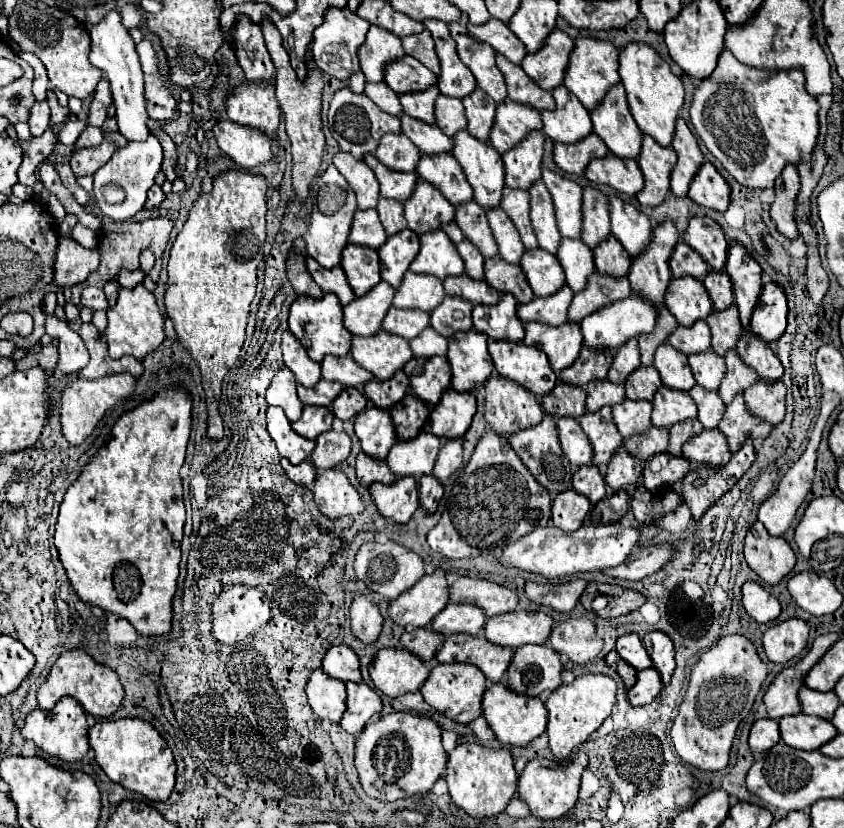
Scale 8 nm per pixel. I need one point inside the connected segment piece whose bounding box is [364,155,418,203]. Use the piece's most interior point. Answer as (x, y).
(399, 186)

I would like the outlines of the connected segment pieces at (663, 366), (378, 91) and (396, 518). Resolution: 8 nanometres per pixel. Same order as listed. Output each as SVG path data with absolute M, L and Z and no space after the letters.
M660 345L654 355L654 367L658 369L662 383L676 391L690 391L696 381L692 375L692 369L688 365L688 357L684 353L678 353L674 347Z
M382 81L378 85L374 83L366 83L366 91L364 91L382 111L400 117L402 115L402 105L400 105L400 97Z
M396 481L394 485L370 485L370 497L382 517L394 523L408 523L418 509L418 487L416 481Z

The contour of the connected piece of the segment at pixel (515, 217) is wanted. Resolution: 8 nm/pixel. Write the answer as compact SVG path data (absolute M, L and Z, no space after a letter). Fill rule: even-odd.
M504 189L502 209L512 219L512 223L516 225L516 229L520 231L524 247L526 249L536 249L538 241L536 241L536 233L534 233L532 221L530 221L530 199L528 199L528 191Z

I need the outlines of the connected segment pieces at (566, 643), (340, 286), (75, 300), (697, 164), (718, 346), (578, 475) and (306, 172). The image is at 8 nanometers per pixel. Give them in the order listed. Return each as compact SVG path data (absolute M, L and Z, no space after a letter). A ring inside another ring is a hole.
M568 619L568 621L562 621L558 623L552 633L550 633L550 647L560 653L560 655L566 655L572 663L586 663L590 659L594 659L600 649L602 649L602 639L596 635L596 627L590 619Z
M312 257L306 259L308 271L312 275L312 279L318 283L320 289L324 289L324 293L334 293L340 299L340 305L348 305L350 301L354 301L354 291L348 285L348 279L344 275L342 267L334 267L334 269L324 269L322 265L318 265Z
M102 217L102 229L98 231L98 249L100 249L100 265L94 273L90 273L90 277L78 285L71 287L71 302L76 306L81 304L80 297L84 287L88 285L98 285L104 287L108 281L114 281L118 277L118 273L122 269L130 269L130 271L138 271L140 269L140 261L138 255L144 249L150 249L156 255L156 263L150 271L150 277L156 281L160 275L160 267L162 267L162 255L166 249L166 243L170 239L170 231L174 227L174 221L168 217L154 217L154 219L144 219L144 221L112 221L108 217Z
M678 119L676 123L672 149L678 155L678 163L670 175L670 191L674 197L686 197L692 179L696 177L698 169L704 165L704 155L696 143L696 137L684 123L684 119Z
M726 309L722 313L712 313L706 323L712 331L712 349L716 355L726 357L730 349L736 349L736 343L742 335L742 325L738 321L738 309Z
M584 465L584 467L580 467L580 469L574 473L574 477L572 477L572 487L574 487L580 495L588 497L592 505L600 503L600 501L604 499L604 495L606 495L604 479L602 479L598 467L594 467L594 465Z
M266 21L266 25L262 25L262 31L264 31L264 39L266 39L266 49L272 57L276 71L278 71L276 99L280 103L280 109L282 109L282 115L286 121L286 133L288 133L290 143L292 143L292 187L294 187L298 199L304 203L308 197L310 183L320 169L322 153L324 153L324 133L322 133L322 119L320 119L324 79L316 71L316 65L308 59L308 71L310 73L308 73L306 81L298 81L294 69L290 67L290 57L282 47L282 37L280 37L278 29L274 29L274 25L270 25L270 21Z

